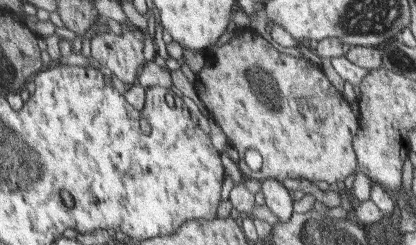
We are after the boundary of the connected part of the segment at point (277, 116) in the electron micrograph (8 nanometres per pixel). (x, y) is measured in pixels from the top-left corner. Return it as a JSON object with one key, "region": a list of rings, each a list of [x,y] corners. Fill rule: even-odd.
{"region":[[[249,28],[235,32],[219,51],[214,51],[214,61],[210,61],[210,66],[204,66],[202,71],[196,74],[195,89],[216,124],[224,128],[229,150],[235,154],[244,176],[260,181],[264,180],[264,175],[278,181],[284,181],[288,177],[304,177],[313,183],[326,181],[332,184],[344,181],[356,171],[357,152],[353,139],[358,133],[358,121],[350,109],[351,105],[344,99],[338,99],[338,91],[334,99],[334,85],[324,77],[320,65],[310,65],[306,57],[300,57],[296,51],[289,52],[279,46],[267,33],[260,35]],[[245,151],[254,151],[254,155],[256,151],[261,152],[261,170],[254,171],[254,167],[244,161]],[[286,152],[288,163],[286,159],[276,159],[280,157],[280,153]]]}

